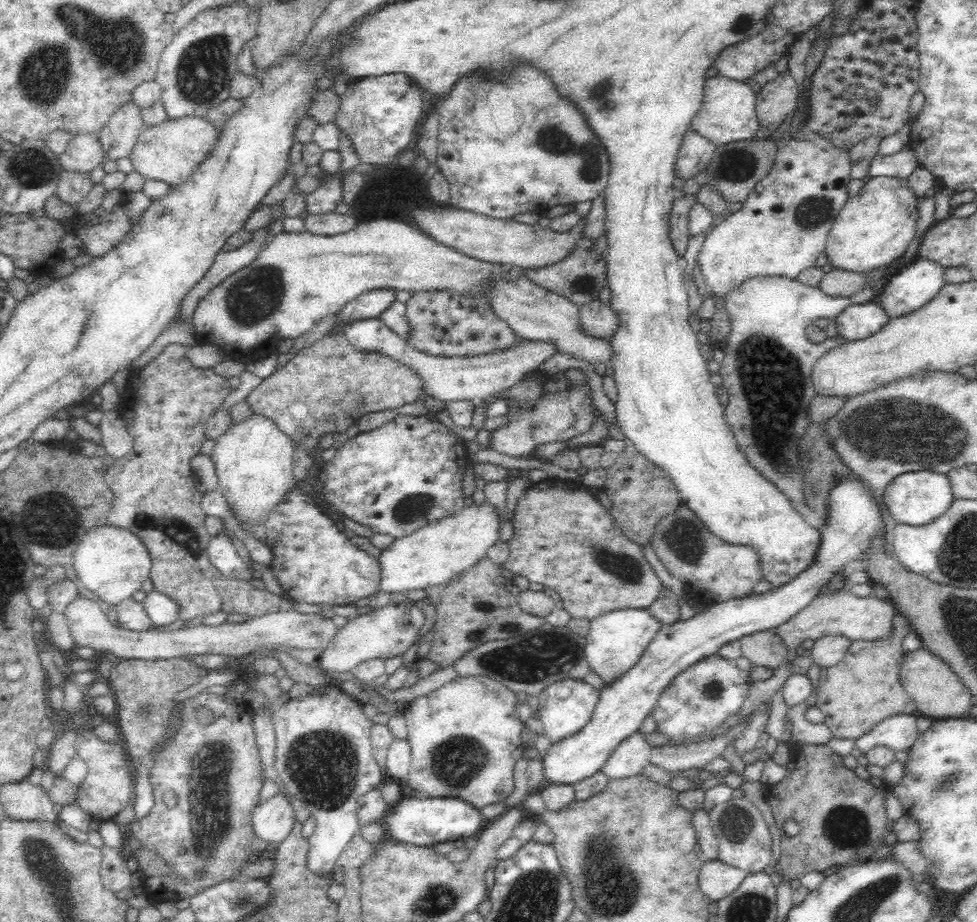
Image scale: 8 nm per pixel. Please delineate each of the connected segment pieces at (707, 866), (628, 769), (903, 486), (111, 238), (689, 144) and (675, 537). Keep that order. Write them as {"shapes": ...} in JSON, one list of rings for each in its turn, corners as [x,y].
{"shapes":[[[[716,859],[704,862],[697,879],[702,894],[713,902],[733,894],[747,874]]],[[[638,730],[621,742],[600,771],[609,779],[641,774],[644,767],[651,764],[650,756],[650,744],[644,739],[644,733]]],[[[917,470],[896,475],[890,484],[886,486],[883,500],[897,524],[926,526],[942,516],[954,500],[952,485],[946,474]]],[[[122,188],[108,190],[97,210],[88,215],[78,212],[71,218],[68,230],[82,241],[86,254],[96,258],[104,256],[126,236],[131,222],[125,204]]],[[[690,130],[686,135],[677,155],[676,177],[689,180],[706,170],[715,156],[717,146],[704,136]]],[[[683,502],[674,514],[658,520],[650,544],[666,570],[682,581],[686,593],[698,604],[748,596],[756,582],[764,579],[756,549],[741,544],[732,546],[718,538]]]]}

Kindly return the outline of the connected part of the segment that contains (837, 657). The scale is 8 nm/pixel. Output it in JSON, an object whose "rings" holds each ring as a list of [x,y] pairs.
{"rings":[[[841,635],[824,636],[814,642],[809,657],[822,669],[838,665],[848,653],[851,642]]]}

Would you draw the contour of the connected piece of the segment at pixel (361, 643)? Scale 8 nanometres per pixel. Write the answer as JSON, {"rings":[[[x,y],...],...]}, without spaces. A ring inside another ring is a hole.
{"rings":[[[391,601],[385,607],[349,618],[348,623],[339,630],[337,636],[324,649],[320,656],[319,668],[323,671],[334,673],[351,672],[352,668],[369,659],[390,659],[403,656],[406,650],[414,645],[419,636],[419,631],[425,623],[425,616],[414,603],[394,603]]]}

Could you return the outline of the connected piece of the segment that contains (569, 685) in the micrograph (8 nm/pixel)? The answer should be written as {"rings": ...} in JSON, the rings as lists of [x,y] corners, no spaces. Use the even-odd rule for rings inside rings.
{"rings":[[[567,679],[552,682],[538,694],[537,698],[542,733],[554,743],[576,734],[588,724],[599,701],[599,691],[584,680]]]}

